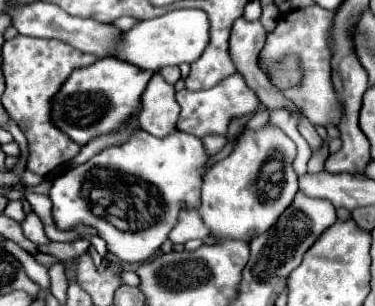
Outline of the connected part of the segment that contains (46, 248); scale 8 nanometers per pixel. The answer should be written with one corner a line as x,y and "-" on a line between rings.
79,239
79,241
71,241
71,243
55,243
55,241
51,241
49,245
39,245
39,249
41,249
41,253
55,255
63,263
67,263
67,267
69,267
75,257
79,257
81,253
85,253
89,249
89,241
87,239

